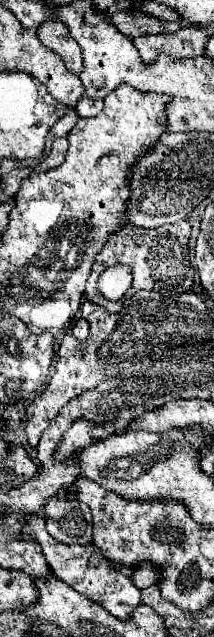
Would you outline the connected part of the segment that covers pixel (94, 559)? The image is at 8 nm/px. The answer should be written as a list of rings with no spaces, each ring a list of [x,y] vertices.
[[[32,513],[24,527],[22,527],[22,537],[30,537],[34,539],[40,547],[42,547],[42,555],[46,557],[52,573],[64,581],[66,585],[70,585],[72,589],[76,589],[78,593],[82,593],[84,597],[100,603],[104,609],[110,609],[110,613],[118,619],[130,619],[130,613],[142,603],[140,599],[140,591],[132,585],[130,577],[126,577],[120,569],[116,569],[104,555],[102,549],[98,549],[94,543],[90,545],[64,545],[58,543],[48,531],[46,531],[46,521],[44,517],[40,517],[38,513]]]

